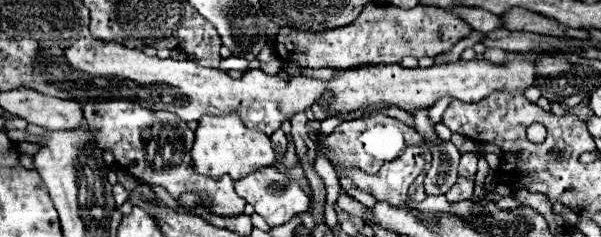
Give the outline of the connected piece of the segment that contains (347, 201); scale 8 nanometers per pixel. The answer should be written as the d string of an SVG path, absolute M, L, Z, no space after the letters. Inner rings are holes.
M340 194L340 198L338 198L338 208L344 210L346 214L358 216L358 218L362 218L362 216L366 214L364 206L362 206L358 200L354 200L352 196L348 196L348 194Z

